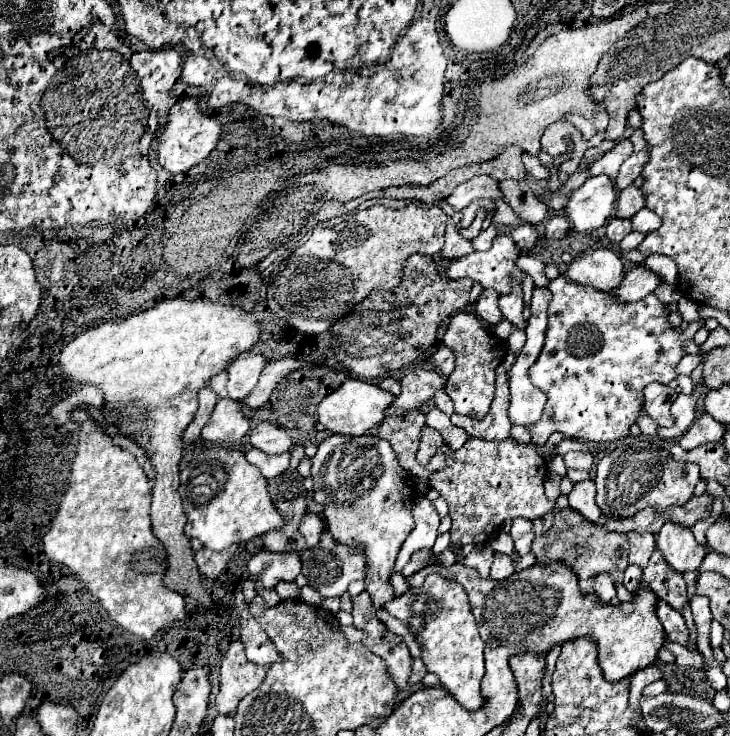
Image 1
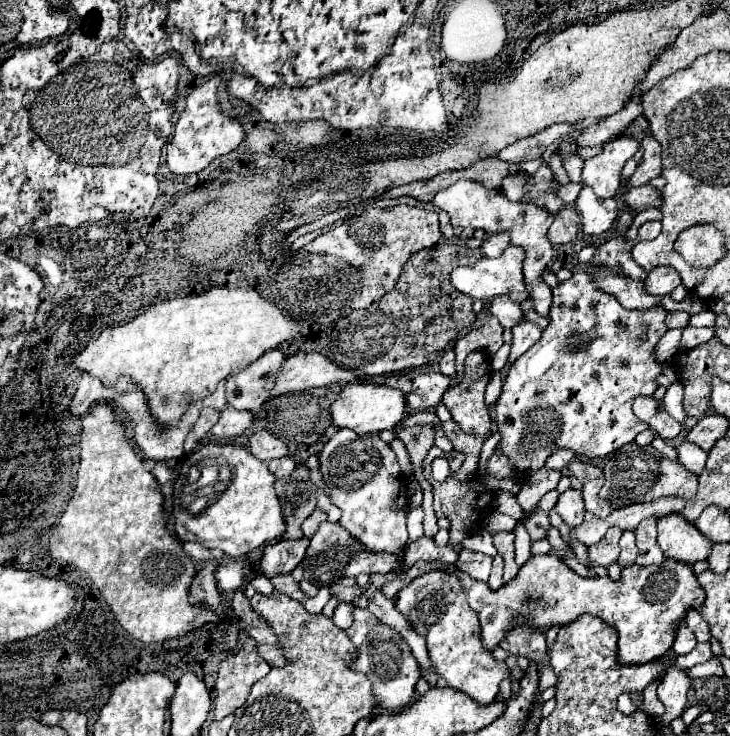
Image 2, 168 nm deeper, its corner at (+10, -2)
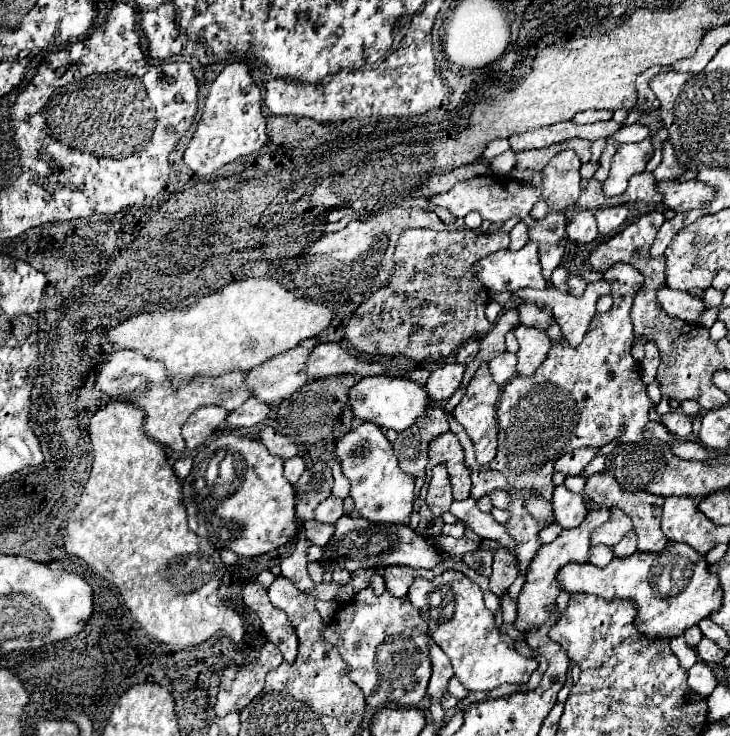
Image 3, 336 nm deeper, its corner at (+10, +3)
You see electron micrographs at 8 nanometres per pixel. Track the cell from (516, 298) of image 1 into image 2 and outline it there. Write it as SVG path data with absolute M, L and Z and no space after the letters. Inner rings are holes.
M520 321L518 325L512 327L512 351L510 351L510 363L514 359L518 359L524 351L528 351L538 337L542 335L542 331L532 323L532 321Z

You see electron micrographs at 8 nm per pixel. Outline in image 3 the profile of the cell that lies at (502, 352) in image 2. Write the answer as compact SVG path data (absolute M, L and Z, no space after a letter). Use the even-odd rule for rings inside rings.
M504 352L504 354L496 356L494 360L490 360L488 368L490 368L494 382L504 386L506 382L510 382L516 376L516 354Z

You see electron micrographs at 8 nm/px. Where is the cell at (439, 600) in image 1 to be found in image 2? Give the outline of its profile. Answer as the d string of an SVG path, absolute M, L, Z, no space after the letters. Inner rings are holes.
M430 571L416 577L408 587L396 595L396 609L410 619L410 625L426 637L426 647L430 653L430 663L434 671L448 681L448 687L466 693L478 705L488 705L498 695L498 685L504 677L510 675L506 665L498 665L492 653L484 651L480 643L480 623L476 613L466 601L466 595L460 589L458 577L452 577L444 571Z

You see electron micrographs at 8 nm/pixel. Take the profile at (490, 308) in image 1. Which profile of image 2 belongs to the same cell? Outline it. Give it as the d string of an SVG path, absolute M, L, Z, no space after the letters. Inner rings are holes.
M494 297L494 299L490 299L488 313L494 315L500 321L500 325L506 327L506 329L514 327L518 321L524 319L520 305L514 303L514 301L510 301L508 297Z

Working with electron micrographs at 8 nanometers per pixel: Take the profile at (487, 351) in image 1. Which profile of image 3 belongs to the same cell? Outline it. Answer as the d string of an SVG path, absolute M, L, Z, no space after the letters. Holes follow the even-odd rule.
M482 364L476 372L476 376L470 380L466 394L462 402L454 410L454 418L462 424L462 428L468 432L474 450L476 450L476 460L480 466L486 466L494 456L496 456L496 436L498 436L498 422L496 422L496 402L500 398L500 386L494 384L488 366Z

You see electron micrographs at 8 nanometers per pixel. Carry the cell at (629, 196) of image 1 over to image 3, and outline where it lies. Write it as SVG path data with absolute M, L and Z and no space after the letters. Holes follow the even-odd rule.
M700 180L662 182L660 192L664 194L664 204L674 212L706 208L706 204L714 198L714 188L702 184Z

